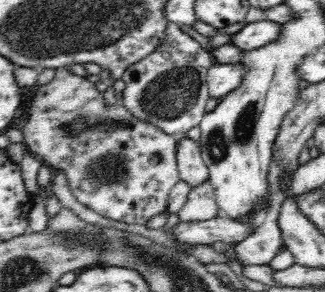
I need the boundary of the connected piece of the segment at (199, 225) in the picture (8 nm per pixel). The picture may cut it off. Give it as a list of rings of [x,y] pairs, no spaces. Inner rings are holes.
[[[216,216],[210,220],[178,222],[170,233],[181,244],[212,245],[214,242],[242,242],[255,228],[238,223],[226,216]]]

